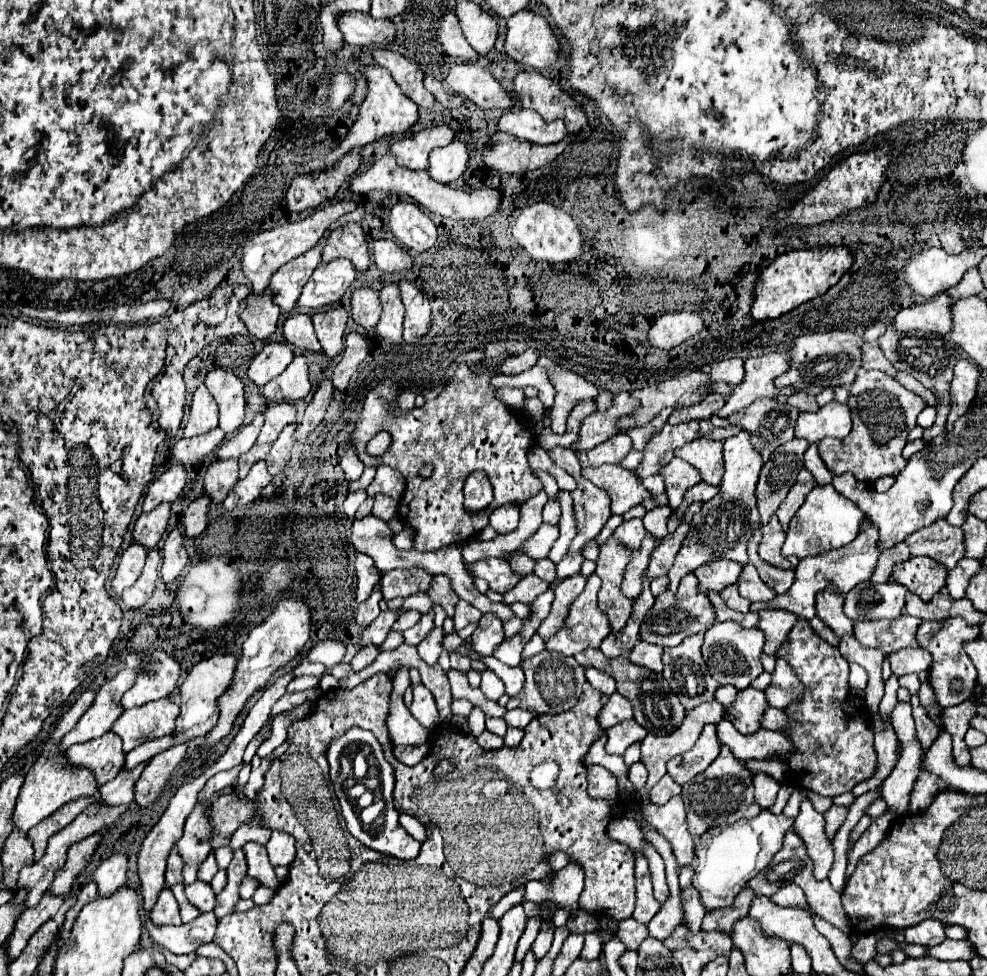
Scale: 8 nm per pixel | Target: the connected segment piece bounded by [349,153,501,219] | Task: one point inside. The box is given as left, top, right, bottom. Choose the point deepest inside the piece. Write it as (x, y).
(384, 175)

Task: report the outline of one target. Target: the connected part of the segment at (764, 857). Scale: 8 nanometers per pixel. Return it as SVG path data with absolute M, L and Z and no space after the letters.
M763 809L753 819L741 819L731 825L719 825L707 829L695 841L695 861L693 861L693 887L701 893L703 905L711 911L717 907L731 907L739 891L755 877L763 867L767 867L773 855L783 847L783 837L791 829L793 819L787 815L775 815L769 809Z

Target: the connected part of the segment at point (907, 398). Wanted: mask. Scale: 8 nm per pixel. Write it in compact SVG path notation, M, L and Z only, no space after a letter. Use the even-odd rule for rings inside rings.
M863 371L857 375L849 401L853 429L845 439L823 439L819 441L819 455L827 469L841 475L851 471L859 481L877 481L883 475L897 475L907 459L901 451L907 443L907 433L917 425L917 415L927 407L919 395L911 393L893 377L883 371Z

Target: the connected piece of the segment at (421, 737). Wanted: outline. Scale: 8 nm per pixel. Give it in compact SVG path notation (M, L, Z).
M399 669L393 679L393 695L391 695L391 711L387 719L389 735L393 745L423 745L429 739L429 731L409 713L403 703L403 693L409 687L409 669Z

